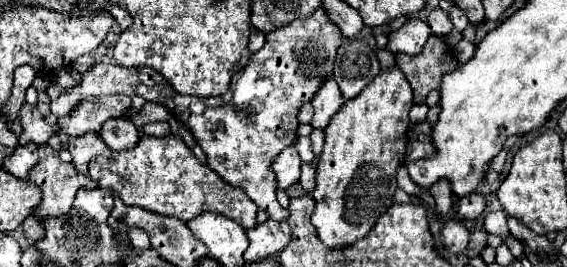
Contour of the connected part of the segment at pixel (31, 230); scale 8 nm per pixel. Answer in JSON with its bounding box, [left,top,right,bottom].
[23,217,45,247]

